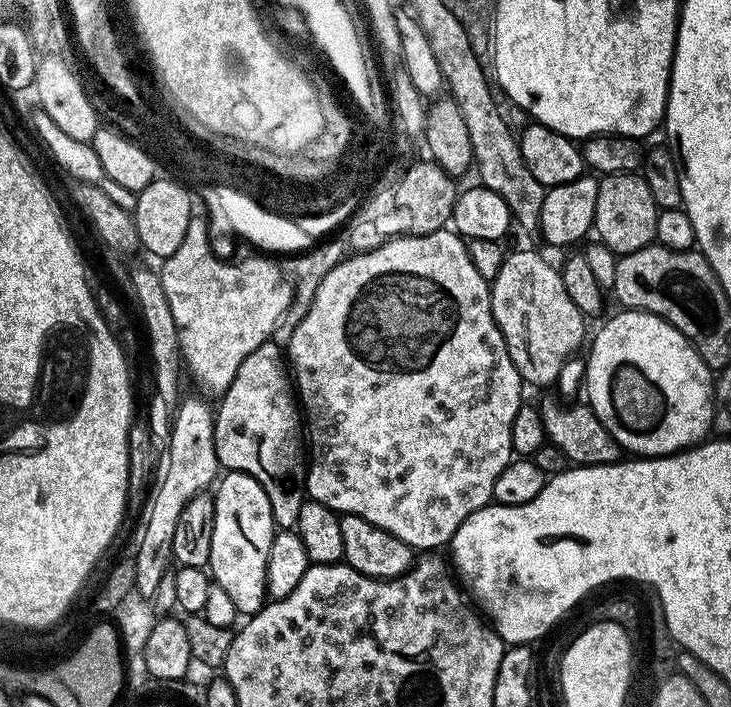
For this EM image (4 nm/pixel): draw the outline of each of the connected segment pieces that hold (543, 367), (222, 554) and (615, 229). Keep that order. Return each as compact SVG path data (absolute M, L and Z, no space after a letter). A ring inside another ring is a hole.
M509 251L502 262L502 270L498 270L498 274L490 281L490 287L492 313L521 381L525 385L555 385L562 366L566 366L569 358L581 351L580 343L584 340L586 323L584 313L578 310L578 306L574 306L570 294L566 294L566 286L560 277L560 268L548 260L543 260L536 252Z
M225 471L214 488L214 538L210 538L210 558L207 571L215 587L226 590L226 594L234 602L237 613L259 612L266 603L268 596L266 564L270 562L270 542L276 537L277 531L270 498L266 490L262 490L260 483L250 478L250 474Z
M619 172L600 180L598 206L594 206L594 232L599 243L604 244L617 257L642 250L656 238L658 209L650 186L646 186L643 175L635 172Z

